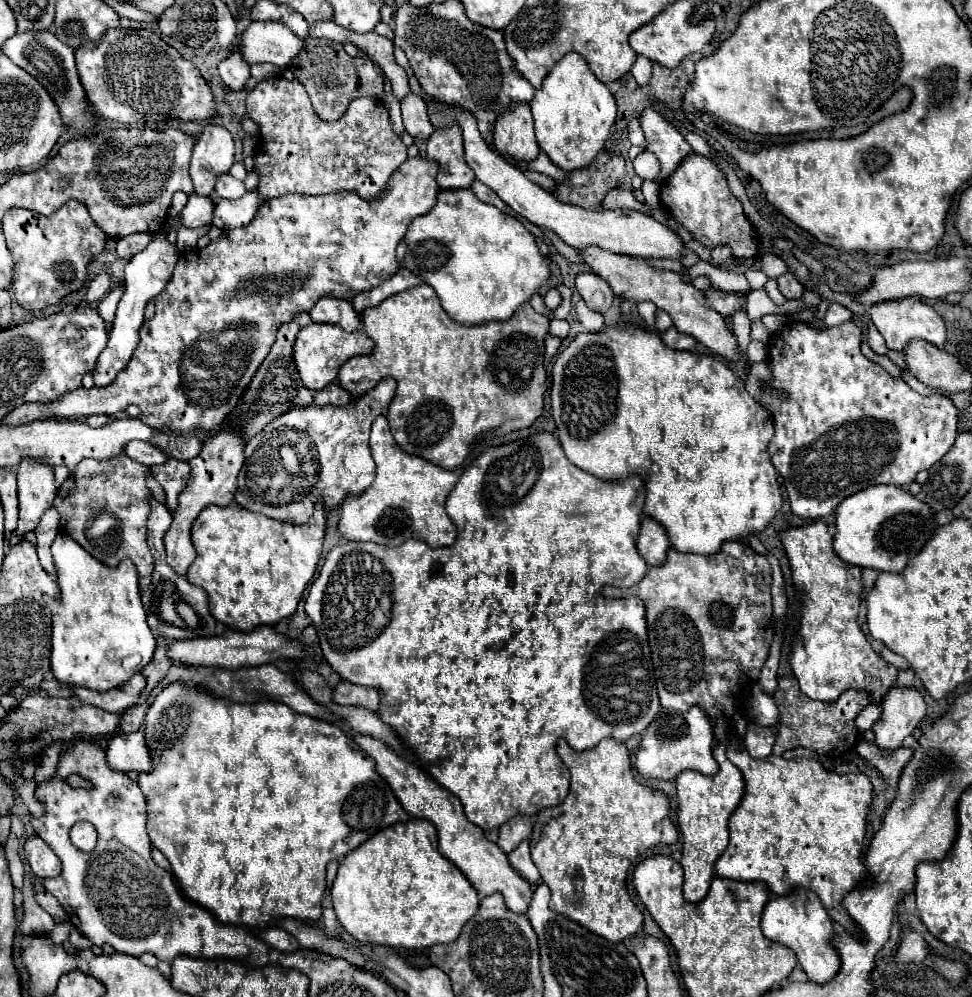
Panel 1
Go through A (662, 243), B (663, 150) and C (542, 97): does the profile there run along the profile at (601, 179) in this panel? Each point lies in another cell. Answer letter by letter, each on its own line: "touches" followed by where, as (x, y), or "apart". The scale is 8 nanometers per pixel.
A: touches (573, 203)
B: apart
C: touches (588, 164)

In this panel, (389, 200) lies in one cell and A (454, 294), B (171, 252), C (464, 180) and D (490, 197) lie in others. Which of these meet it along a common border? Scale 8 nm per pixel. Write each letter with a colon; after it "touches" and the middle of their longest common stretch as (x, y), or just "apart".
A: touches (422, 214)
B: touches (128, 362)
C: touches (436, 172)
D: apart

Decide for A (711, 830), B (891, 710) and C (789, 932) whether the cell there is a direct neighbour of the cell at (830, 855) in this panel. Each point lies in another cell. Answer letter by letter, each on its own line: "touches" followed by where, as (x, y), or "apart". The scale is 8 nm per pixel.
A: touches (734, 808)
B: apart
C: touches (810, 891)

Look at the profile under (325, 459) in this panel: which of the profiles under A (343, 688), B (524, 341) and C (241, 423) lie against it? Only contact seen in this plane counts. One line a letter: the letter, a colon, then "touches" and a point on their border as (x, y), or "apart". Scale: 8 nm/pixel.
A: apart
B: touches (376, 385)
C: touches (277, 417)

